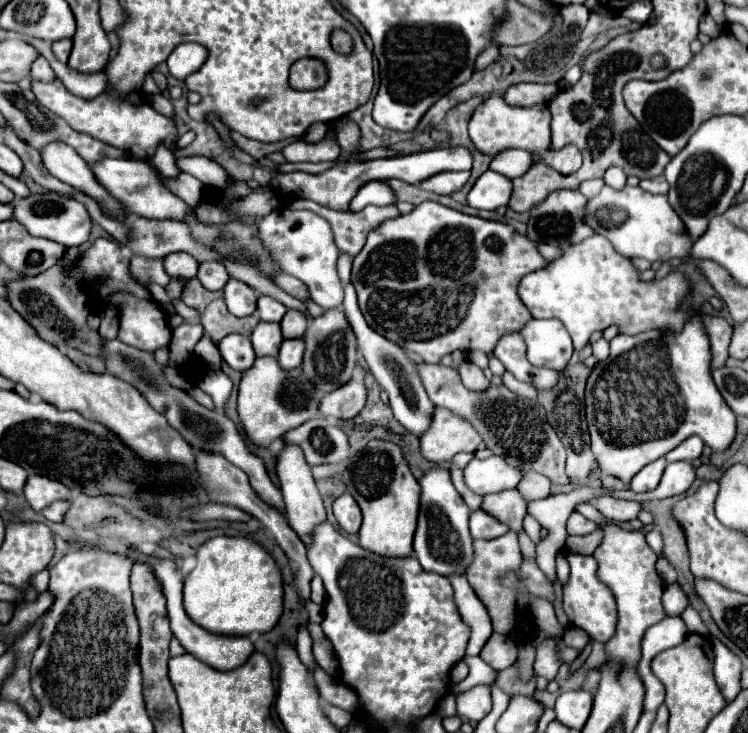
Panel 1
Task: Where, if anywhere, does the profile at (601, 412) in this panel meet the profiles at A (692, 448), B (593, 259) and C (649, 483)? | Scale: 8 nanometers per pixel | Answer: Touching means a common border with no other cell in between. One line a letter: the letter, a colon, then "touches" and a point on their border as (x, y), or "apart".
A: touches (685, 440)
B: touches (657, 330)
C: touches (645, 465)

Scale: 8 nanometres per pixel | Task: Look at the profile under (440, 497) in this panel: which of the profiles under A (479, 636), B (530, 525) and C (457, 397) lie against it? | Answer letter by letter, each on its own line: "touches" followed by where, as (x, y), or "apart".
A: touches (455, 572)
B: apart
C: apart

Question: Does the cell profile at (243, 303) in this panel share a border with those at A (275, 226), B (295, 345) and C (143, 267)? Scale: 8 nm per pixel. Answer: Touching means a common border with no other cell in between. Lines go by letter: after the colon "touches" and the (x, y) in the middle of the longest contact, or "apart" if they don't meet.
A: apart
B: apart
C: apart

